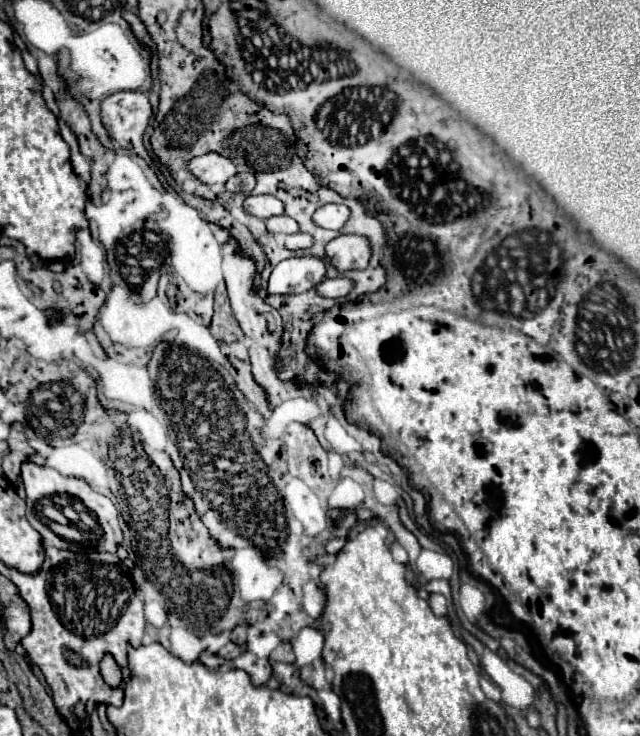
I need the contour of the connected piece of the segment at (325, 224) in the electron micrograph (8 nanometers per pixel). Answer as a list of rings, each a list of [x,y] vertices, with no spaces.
[[[325,204],[313,214],[313,222],[327,230],[341,230],[351,210],[345,204]]]

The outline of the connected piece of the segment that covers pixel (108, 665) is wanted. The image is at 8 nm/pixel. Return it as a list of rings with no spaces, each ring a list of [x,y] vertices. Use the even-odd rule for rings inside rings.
[[[111,656],[103,658],[103,662],[101,662],[101,674],[103,674],[103,678],[105,678],[105,682],[109,686],[113,686],[113,688],[121,686],[121,670],[117,668],[117,664],[115,664],[115,660]]]

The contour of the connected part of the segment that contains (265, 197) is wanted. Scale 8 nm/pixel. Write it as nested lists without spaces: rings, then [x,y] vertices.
[[[251,194],[251,196],[247,196],[243,208],[249,214],[253,214],[253,216],[257,216],[261,220],[267,220],[269,216],[277,216],[277,214],[285,212],[283,202],[279,198],[275,198],[275,196],[269,196],[269,194],[261,194],[261,196]]]

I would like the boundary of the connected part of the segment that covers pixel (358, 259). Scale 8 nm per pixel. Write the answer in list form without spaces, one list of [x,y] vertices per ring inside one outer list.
[[[341,234],[333,238],[325,246],[331,264],[345,272],[345,270],[365,270],[371,260],[371,244],[367,236],[357,234]]]

